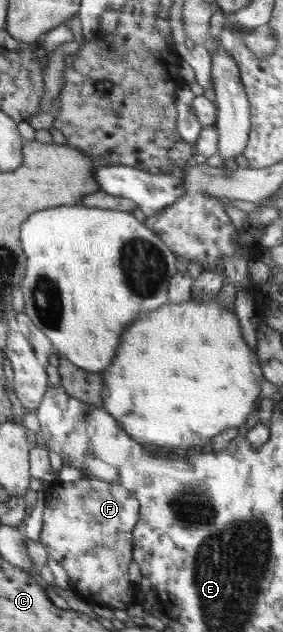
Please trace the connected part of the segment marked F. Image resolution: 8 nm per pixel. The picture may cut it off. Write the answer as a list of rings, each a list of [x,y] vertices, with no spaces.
[[[85,475],[72,482],[57,480],[45,490],[43,525],[38,540],[46,547],[48,557],[53,557],[67,572],[69,589],[76,591],[85,603],[127,610],[135,603],[127,567],[133,553],[131,531],[139,516],[138,499],[123,486]]]

